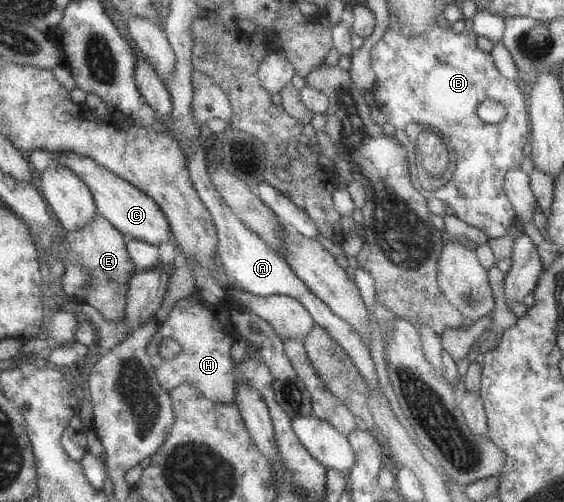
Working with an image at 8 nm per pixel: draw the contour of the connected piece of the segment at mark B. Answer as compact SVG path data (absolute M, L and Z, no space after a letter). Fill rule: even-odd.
M433 24L431 29L417 36L405 36L401 29L389 28L385 32L385 36L375 44L373 67L377 73L375 101L387 122L396 128L395 136L400 143L413 152L409 139L407 139L407 133L405 133L405 127L411 123L436 130L449 145L447 148L449 151L448 180L445 187L428 192L420 188L420 180L414 186L428 200L432 198L444 200L456 212L456 216L469 223L470 226L479 228L487 234L487 237L505 235L513 223L514 210L502 187L504 176L507 171L520 167L519 159L523 155L523 145L525 145L525 139L529 133L527 105L525 105L525 99L523 99L519 87L515 85L515 80L503 77L493 67L491 55L477 47L475 34L471 30L455 33L455 30L451 29L451 25L449 28L443 29L438 24ZM483 99L499 101L506 109L506 115L499 123L489 124L479 119L476 107Z

